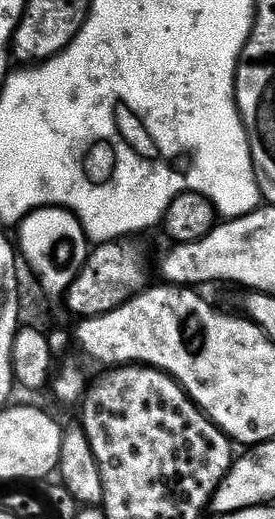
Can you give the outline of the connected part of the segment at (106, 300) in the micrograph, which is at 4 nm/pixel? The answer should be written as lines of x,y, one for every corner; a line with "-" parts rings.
120,240
117,242
105,242
99,245
96,245
94,249
90,251
90,254
87,258
87,262
84,264
84,267
81,268
76,279
73,280
70,287
66,289
65,293
65,305
67,304
68,308
72,310
73,313
76,314
76,319
82,320
84,318
96,318
97,316
101,316
105,312
113,312
113,308
121,308
121,304
125,304
128,300
135,297
136,294
143,293
144,290
148,289
149,281
147,282
147,277
150,276
151,270
147,267
147,254
142,250
141,247
138,246
138,241
135,240

